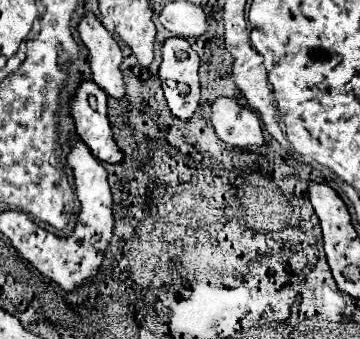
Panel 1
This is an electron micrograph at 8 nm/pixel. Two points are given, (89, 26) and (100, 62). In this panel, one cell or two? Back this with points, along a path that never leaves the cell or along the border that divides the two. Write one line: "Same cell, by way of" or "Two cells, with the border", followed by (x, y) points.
Same cell, by way of (92, 44)

